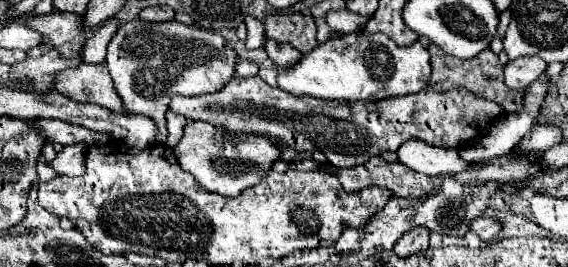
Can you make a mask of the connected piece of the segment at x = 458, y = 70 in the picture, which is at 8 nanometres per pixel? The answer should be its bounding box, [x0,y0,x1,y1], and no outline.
[429,44,525,114]

